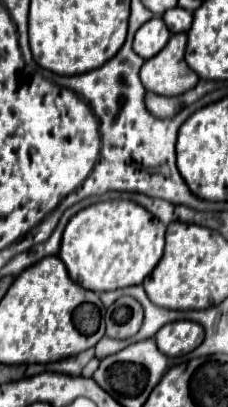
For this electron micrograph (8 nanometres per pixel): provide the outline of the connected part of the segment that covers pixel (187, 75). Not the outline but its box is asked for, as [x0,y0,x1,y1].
[140,33,200,97]

